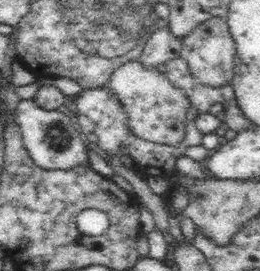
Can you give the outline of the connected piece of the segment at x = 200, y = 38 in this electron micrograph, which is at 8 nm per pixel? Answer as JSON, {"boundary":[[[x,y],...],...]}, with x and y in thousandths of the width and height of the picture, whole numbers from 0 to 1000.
{"boundary":[[[815,66],[792,89],[758,96],[704,140],[696,210],[715,218],[731,266],[769,306],[792,317],[850,321],[873,314],[896,292],[900,225],[908,177],[900,144],[869,103],[869,74],[854,81],[846,66]]]}

